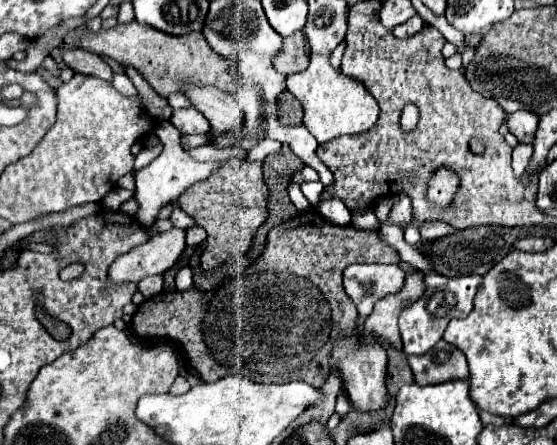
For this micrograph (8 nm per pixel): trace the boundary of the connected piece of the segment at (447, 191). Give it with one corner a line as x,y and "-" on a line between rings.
440,168
432,180
430,180
430,188
428,188
428,200
430,202
436,202
436,204
448,204
456,192
456,186
458,186
458,176
456,172
452,170
446,170
446,168

